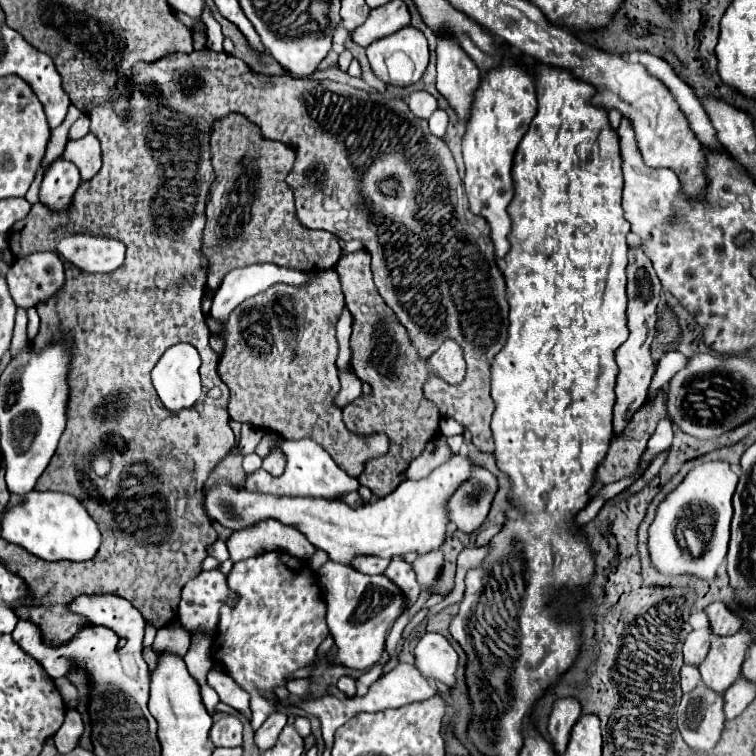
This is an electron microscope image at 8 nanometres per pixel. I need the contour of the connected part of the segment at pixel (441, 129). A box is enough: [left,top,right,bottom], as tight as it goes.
[429,108,449,138]

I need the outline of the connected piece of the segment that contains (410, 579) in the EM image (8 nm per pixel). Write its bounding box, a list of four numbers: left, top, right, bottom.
[383,556,421,606]

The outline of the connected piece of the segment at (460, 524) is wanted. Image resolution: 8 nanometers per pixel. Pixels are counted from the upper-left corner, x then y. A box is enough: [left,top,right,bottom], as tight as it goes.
[445,464,497,532]

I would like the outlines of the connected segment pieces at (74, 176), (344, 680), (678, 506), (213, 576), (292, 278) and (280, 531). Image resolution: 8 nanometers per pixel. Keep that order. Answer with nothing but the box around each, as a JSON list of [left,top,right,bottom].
[[41,158,79,210],[337,676,357,698],[649,460,739,582],[179,570,231,634],[209,264,311,356],[227,518,315,560]]

